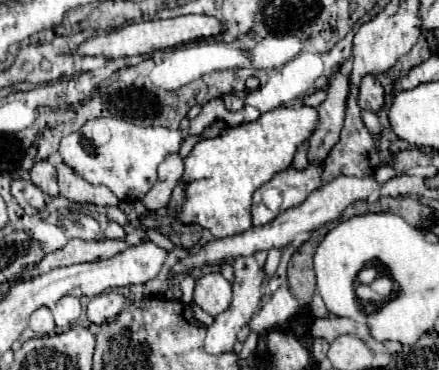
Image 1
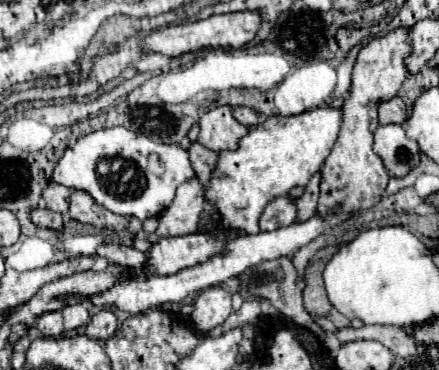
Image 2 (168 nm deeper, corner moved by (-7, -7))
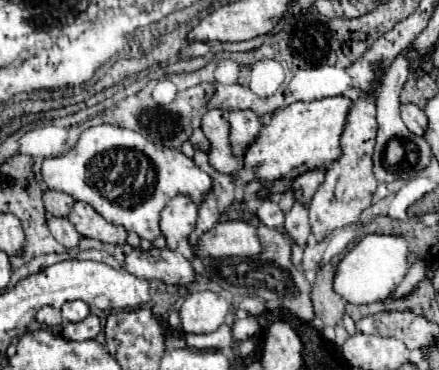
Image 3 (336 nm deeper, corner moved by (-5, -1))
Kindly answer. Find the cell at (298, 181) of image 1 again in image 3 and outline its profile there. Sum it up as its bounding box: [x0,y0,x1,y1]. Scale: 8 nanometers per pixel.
[256,198,284,228]

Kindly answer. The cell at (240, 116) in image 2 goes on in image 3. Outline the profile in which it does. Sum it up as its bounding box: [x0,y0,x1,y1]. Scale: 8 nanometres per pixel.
[230,110,262,160]

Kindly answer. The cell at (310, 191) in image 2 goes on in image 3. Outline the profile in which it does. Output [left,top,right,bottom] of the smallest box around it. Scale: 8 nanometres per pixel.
[284,202,311,245]

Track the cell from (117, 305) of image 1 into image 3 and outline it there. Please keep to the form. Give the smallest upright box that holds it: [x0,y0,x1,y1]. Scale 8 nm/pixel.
[62,314,102,340]

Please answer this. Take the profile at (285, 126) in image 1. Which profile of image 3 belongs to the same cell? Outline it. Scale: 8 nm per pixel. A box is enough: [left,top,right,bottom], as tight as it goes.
[236,96,352,186]

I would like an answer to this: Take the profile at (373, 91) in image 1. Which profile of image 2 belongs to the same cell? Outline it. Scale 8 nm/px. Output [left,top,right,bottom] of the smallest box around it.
[378,96,408,124]

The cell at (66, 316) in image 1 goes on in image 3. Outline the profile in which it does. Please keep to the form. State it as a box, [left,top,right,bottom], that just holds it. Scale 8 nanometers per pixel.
[62,300,90,322]

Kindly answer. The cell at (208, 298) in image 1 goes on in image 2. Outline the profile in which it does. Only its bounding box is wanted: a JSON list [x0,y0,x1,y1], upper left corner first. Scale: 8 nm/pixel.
[190,286,232,334]

